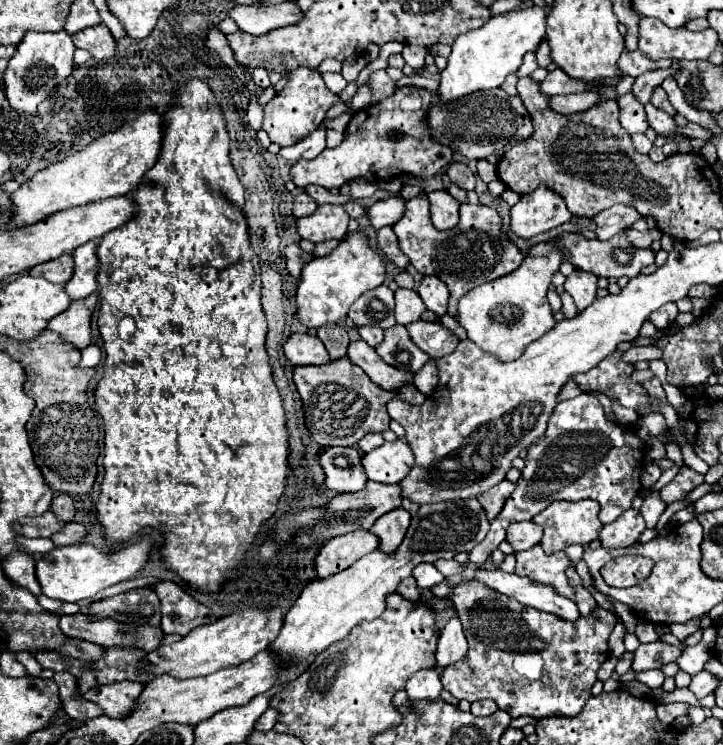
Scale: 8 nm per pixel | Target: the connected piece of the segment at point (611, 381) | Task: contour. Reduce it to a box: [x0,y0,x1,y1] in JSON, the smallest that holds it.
[572,352,648,410]

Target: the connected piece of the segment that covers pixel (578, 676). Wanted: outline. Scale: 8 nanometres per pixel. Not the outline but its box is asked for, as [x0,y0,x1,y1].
[440,582,618,720]

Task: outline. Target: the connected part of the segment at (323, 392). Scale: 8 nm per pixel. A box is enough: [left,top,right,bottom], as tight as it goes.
[294,358,426,446]

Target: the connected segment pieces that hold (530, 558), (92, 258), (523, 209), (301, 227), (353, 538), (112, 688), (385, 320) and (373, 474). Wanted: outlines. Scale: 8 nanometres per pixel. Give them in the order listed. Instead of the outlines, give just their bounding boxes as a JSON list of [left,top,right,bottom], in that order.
[[516,546,572,598],[64,242,98,300],[510,186,572,238],[298,204,350,244],[314,530,378,578],[86,682,142,716],[348,284,396,330],[362,440,414,484]]

